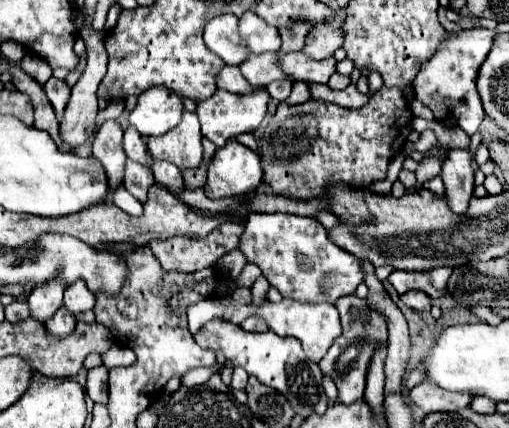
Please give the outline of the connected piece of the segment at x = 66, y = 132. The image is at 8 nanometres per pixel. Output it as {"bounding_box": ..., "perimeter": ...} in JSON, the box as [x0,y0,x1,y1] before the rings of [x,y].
{"bounding_box":[60,27,108,149],"perimeter":[[[82,27],[82,31],[80,31],[80,37],[84,39],[86,49],[88,49],[88,65],[86,65],[82,77],[72,87],[72,97],[68,101],[68,107],[64,111],[64,119],[60,123],[62,141],[72,149],[86,143],[90,139],[90,135],[94,133],[94,119],[98,115],[96,89],[98,89],[98,85],[100,85],[100,81],[106,73],[106,63],[108,63],[108,55],[106,55],[106,49],[104,49],[104,35],[106,35],[104,31],[94,31],[92,27]]]}

